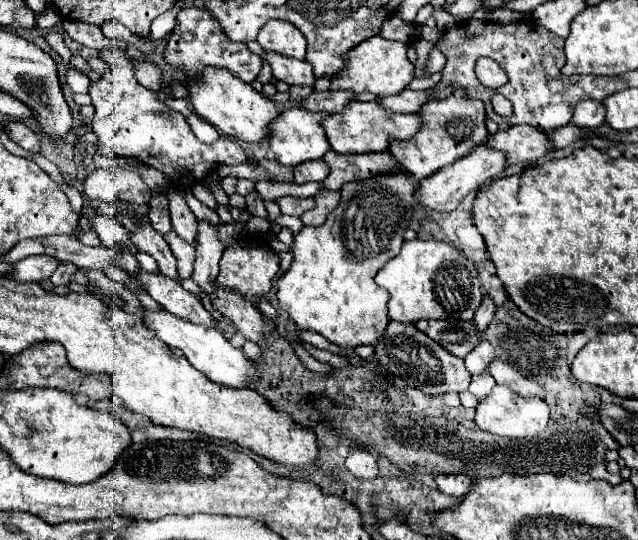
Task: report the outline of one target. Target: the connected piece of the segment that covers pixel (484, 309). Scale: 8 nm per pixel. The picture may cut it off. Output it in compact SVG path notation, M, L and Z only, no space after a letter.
M484 296L482 304L478 306L478 310L476 310L476 314L474 314L474 320L472 320L476 332L484 332L484 330L488 328L488 324L490 324L492 318L494 318L494 312L496 312L496 306L492 304L492 300L490 300L488 296Z

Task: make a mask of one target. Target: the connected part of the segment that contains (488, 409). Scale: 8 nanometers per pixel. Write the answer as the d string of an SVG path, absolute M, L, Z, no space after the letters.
M494 386L492 392L478 404L476 408L476 424L478 428L498 434L498 436L508 436L508 438L528 438L540 434L546 424L548 424L548 406L540 398L522 398L520 394L512 392L508 386Z

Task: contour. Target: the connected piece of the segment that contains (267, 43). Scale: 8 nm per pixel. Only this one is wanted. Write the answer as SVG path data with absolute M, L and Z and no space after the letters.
M268 20L260 28L258 42L264 50L272 50L272 52L278 52L290 58L304 60L304 54L306 54L304 34L296 26L284 20Z

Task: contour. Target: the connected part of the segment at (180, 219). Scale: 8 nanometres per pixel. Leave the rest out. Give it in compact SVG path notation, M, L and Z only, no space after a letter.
M168 190L166 196L168 196L168 202L170 202L170 218L172 218L174 232L176 232L184 242L196 244L198 218L190 212L190 208L186 206L186 200L184 200L184 196L180 196L180 192Z

